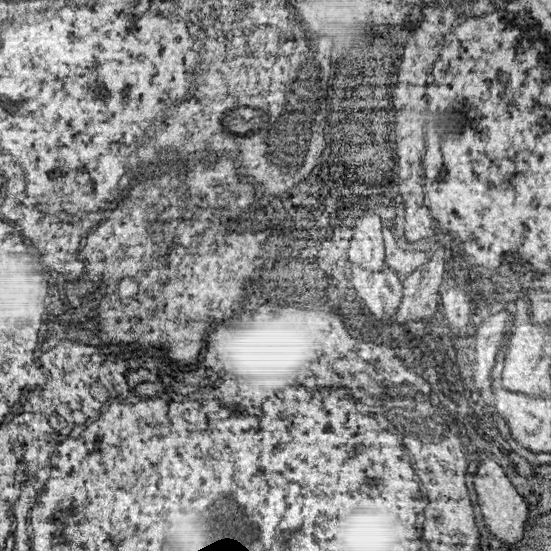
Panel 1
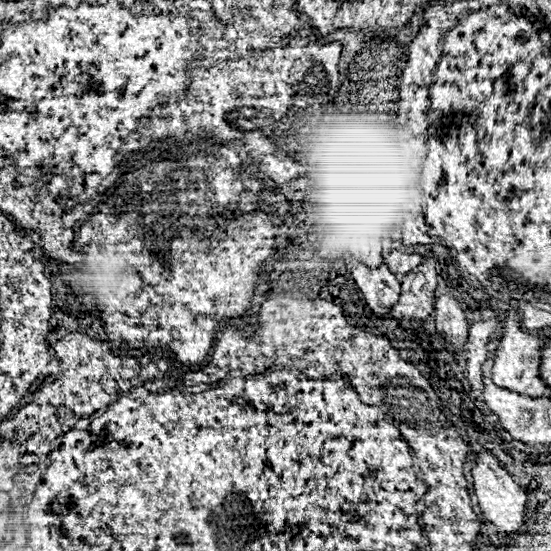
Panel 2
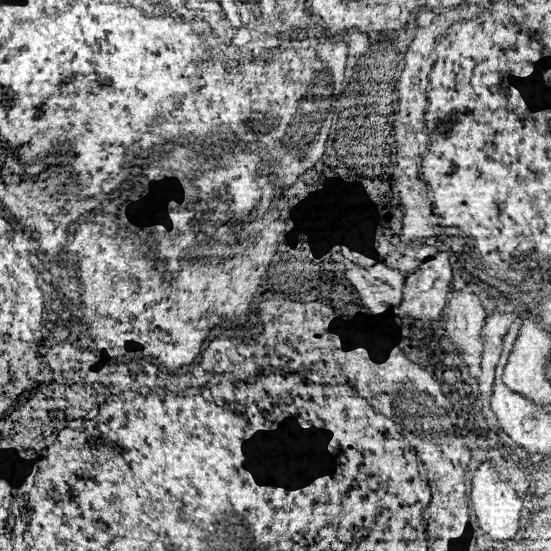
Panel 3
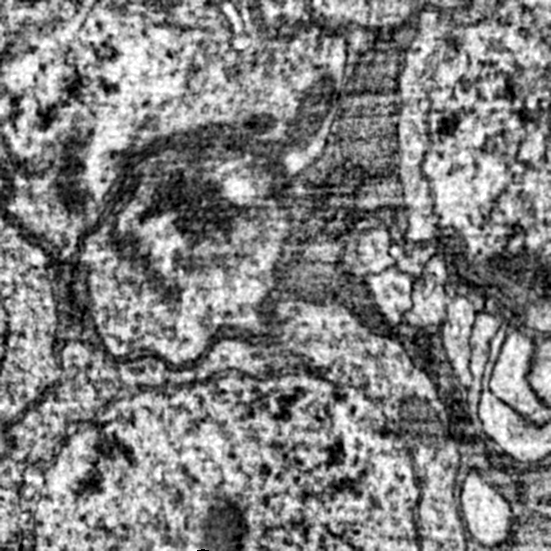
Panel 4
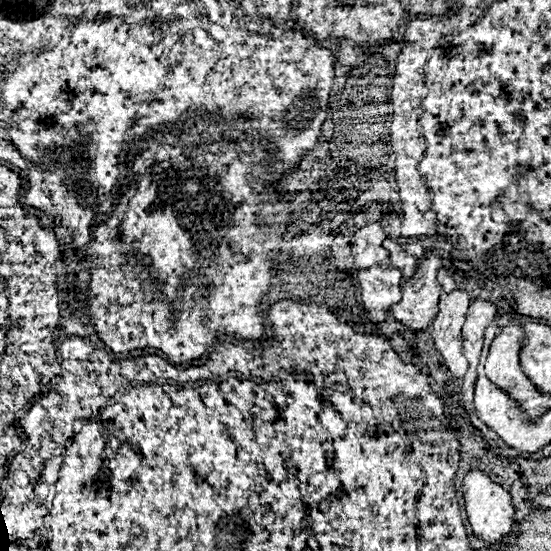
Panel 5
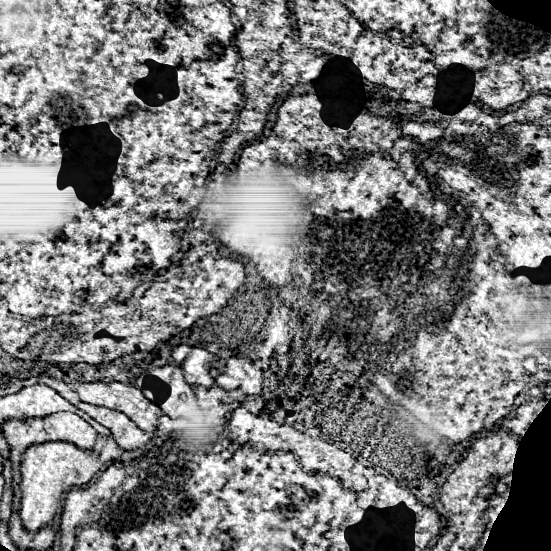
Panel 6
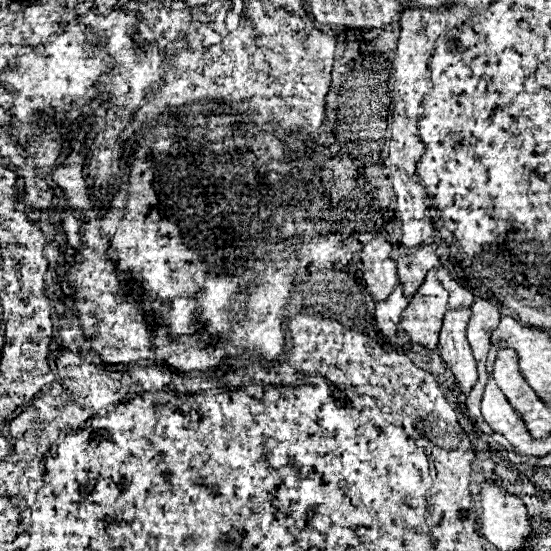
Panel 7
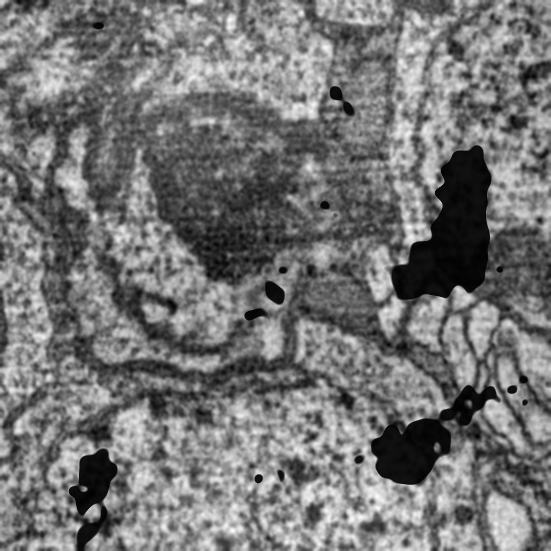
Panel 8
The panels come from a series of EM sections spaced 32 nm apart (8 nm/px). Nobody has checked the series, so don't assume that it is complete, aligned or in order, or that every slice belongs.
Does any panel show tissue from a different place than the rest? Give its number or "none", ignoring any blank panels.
none

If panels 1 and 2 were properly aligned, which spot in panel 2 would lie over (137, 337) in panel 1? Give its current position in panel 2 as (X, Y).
(145, 332)

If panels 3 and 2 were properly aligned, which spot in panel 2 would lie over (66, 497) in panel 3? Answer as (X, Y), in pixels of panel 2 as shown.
(66, 508)

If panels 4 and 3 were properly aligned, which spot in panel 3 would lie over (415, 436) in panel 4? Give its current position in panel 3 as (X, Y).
(421, 435)

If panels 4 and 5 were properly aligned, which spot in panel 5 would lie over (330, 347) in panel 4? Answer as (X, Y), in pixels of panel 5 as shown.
(312, 349)

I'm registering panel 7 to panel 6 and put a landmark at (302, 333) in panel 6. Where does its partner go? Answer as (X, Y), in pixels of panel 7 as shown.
(308, 227)

